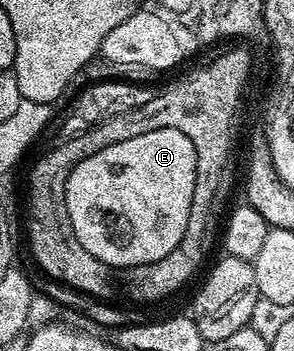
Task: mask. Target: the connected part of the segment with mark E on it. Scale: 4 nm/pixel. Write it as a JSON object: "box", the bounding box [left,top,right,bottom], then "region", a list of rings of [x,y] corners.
{"box":[65,127,195,269],"region":[[[162,127],[155,129],[154,132],[144,133],[141,137],[132,137],[131,140],[109,145],[92,154],[91,157],[79,161],[79,165],[75,165],[75,169],[71,169],[71,177],[67,177],[65,196],[67,197],[67,217],[71,217],[71,229],[75,229],[75,237],[79,237],[79,245],[83,245],[83,249],[87,249],[87,253],[91,253],[91,257],[103,261],[110,269],[117,269],[117,267],[124,269],[135,265],[157,263],[163,257],[167,257],[167,253],[171,253],[171,249],[175,249],[175,245],[179,245],[179,241],[183,241],[183,233],[187,229],[188,213],[191,210],[191,197],[195,193],[195,179],[195,147],[191,143],[191,137],[181,133],[178,128]]]}

